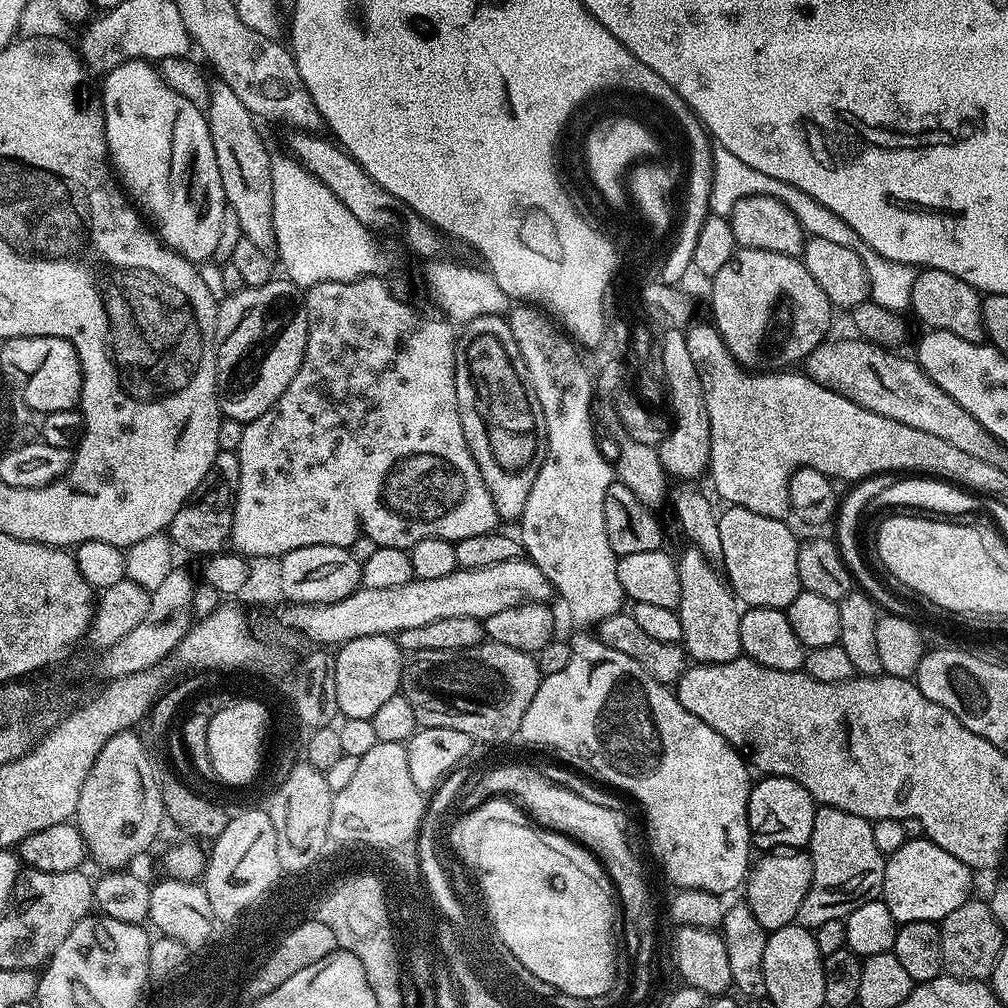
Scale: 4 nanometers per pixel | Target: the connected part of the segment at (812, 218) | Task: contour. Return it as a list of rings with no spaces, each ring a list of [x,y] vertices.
[[[719,146],[713,147],[712,185],[708,203],[710,212],[714,215],[731,217],[734,206],[738,206],[742,198],[754,198],[755,196],[765,196],[782,202],[782,206],[786,206],[786,210],[790,210],[790,214],[798,218],[802,230],[808,236],[827,238],[829,242],[834,242],[838,246],[850,246],[850,250],[854,250],[854,254],[862,258],[862,266],[866,266],[868,294],[878,306],[897,314],[907,313],[911,309],[910,290],[914,288],[914,278],[917,273],[913,265],[890,262],[890,258],[882,258],[882,254],[870,250],[870,246],[866,246],[866,242],[862,242],[862,238],[858,238],[858,234],[854,234],[854,230],[850,230],[850,226],[846,226],[846,222],[842,222],[838,214],[834,214],[832,210],[826,210],[826,206],[822,206],[820,202],[814,202],[814,198],[798,190],[798,186],[790,186],[790,182],[778,182],[778,178],[770,178],[770,174],[762,174],[762,170],[754,170],[754,166],[746,166],[746,162],[730,154],[730,150]]]

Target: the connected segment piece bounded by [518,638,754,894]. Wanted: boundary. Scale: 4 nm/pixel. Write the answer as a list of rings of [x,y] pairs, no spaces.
[[[595,638],[573,639],[571,645],[572,653],[570,662],[566,665],[567,669],[558,670],[558,674],[543,677],[538,686],[538,694],[534,694],[530,706],[526,706],[526,714],[522,714],[519,739],[524,739],[528,744],[537,744],[540,748],[553,748],[554,751],[560,752],[561,758],[564,759],[560,760],[565,765],[584,774],[593,772],[597,777],[592,776],[597,781],[603,782],[621,793],[629,792],[644,807],[644,816],[648,819],[648,832],[652,835],[652,852],[660,859],[665,874],[676,883],[677,889],[697,888],[707,892],[725,894],[724,892],[734,891],[739,884],[741,887],[750,871],[748,848],[753,847],[752,834],[748,831],[748,799],[752,793],[754,780],[753,777],[748,777],[750,765],[747,759],[741,756],[734,746],[730,746],[730,742],[726,742],[726,738],[722,738],[722,734],[718,734],[718,730],[710,730],[710,726],[706,726],[706,722],[702,722],[702,718],[694,718],[694,714],[690,714],[690,710],[686,710],[686,706],[682,706],[682,702],[678,702],[675,691],[667,684],[658,683],[645,668],[638,666],[638,662],[634,662],[634,658],[626,658],[617,652],[609,652],[606,645]]]

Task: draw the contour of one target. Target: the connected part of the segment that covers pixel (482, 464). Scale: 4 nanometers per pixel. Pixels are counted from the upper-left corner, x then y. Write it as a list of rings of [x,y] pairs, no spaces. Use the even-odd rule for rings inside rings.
[[[503,315],[479,316],[459,329],[456,337],[456,401],[460,411],[462,434],[466,434],[470,454],[484,456],[484,460],[479,460],[476,465],[490,490],[497,517],[501,521],[515,521],[522,514],[526,498],[530,498],[530,490],[534,486],[534,480],[528,478],[528,464],[538,438],[546,438],[546,426],[542,406],[532,393],[524,370],[522,350],[518,350],[518,342],[514,342],[514,334]],[[490,456],[506,456],[504,464],[506,468],[510,468],[506,470],[506,476],[502,470],[492,472],[492,464],[498,460],[492,460]]]

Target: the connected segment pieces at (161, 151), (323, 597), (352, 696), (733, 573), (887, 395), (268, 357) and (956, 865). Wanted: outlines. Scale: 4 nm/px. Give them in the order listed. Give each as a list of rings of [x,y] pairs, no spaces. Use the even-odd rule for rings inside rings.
[[[131,60],[122,66],[115,68],[113,72],[103,77],[104,96],[102,92],[102,107],[104,110],[104,129],[106,130],[106,142],[108,143],[108,154],[110,163],[122,185],[125,193],[138,205],[139,211],[150,221],[151,227],[157,236],[174,249],[180,256],[186,257],[193,262],[208,260],[216,252],[220,239],[224,236],[224,212],[226,216],[226,205],[224,203],[224,191],[222,190],[222,174],[218,172],[218,158],[215,157],[214,144],[210,139],[208,117],[194,102],[186,102],[182,94],[175,92],[159,74],[159,71],[147,60]]]
[[[306,546],[279,557],[282,566],[283,599],[292,604],[333,604],[361,587],[360,564],[338,546]]]
[[[392,636],[354,638],[339,645],[335,657],[335,693],[338,694],[341,717],[371,720],[383,704],[400,692],[406,660]]]
[[[725,507],[719,513],[722,538],[722,572],[741,605],[788,609],[801,592],[798,578],[800,544],[784,520],[754,514],[754,510]]]
[[[861,338],[832,339],[825,339],[808,356],[806,372],[813,380],[835,392],[841,392],[874,414],[894,418],[894,422],[914,426],[914,430],[926,430],[926,434],[935,434],[945,442],[950,442],[950,446],[958,446],[958,450],[974,454],[974,458],[993,459],[994,441],[990,433],[978,421],[970,418],[970,414],[966,414],[966,410],[962,410],[962,406],[958,406],[958,402],[954,402],[946,390],[938,387],[920,369],[915,359],[895,356],[895,351]]]
[[[273,278],[262,286],[244,288],[225,295],[216,309],[216,391],[220,397],[220,411],[235,420],[257,420],[290,386],[306,350],[308,315],[304,305],[305,293],[301,285],[287,278]]]
[[[909,838],[893,856],[884,861],[882,899],[897,925],[910,922],[939,922],[958,910],[973,895],[973,869],[967,868],[954,854],[946,854],[942,846],[927,838]]]

